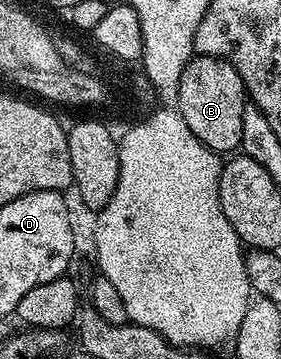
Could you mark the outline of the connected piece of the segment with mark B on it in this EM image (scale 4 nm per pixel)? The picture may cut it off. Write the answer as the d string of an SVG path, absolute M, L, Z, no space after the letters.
M194 55L187 61L184 73L180 73L176 109L204 146L219 153L237 152L242 145L240 128L247 106L248 96L242 75L236 73L229 59Z

